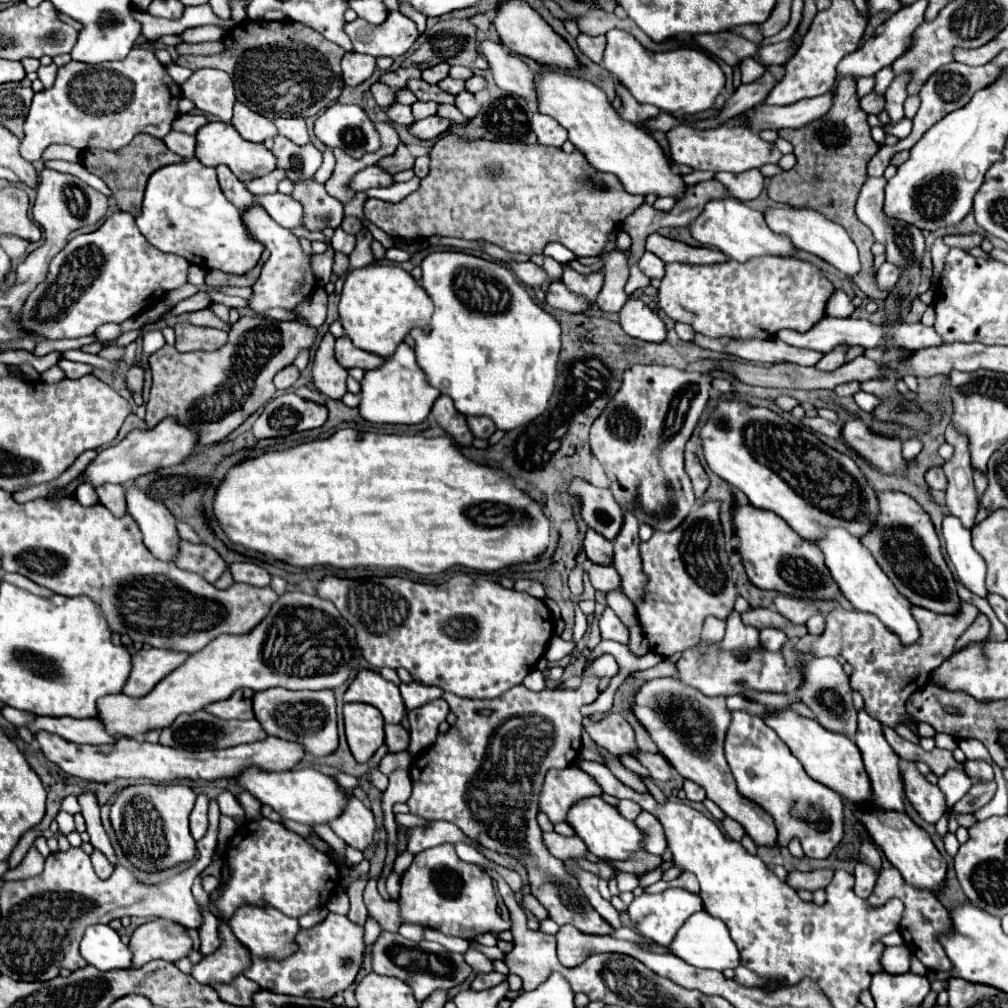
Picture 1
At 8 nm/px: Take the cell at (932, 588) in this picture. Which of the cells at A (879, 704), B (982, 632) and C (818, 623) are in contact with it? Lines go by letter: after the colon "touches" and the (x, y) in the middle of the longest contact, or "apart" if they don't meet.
A: touches (945, 614)
B: apart
C: apart

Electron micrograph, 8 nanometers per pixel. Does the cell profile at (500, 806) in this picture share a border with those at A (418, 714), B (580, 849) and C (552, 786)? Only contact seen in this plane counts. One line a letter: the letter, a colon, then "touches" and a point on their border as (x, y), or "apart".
A: touches (427, 747)
B: touches (550, 850)
C: touches (544, 780)

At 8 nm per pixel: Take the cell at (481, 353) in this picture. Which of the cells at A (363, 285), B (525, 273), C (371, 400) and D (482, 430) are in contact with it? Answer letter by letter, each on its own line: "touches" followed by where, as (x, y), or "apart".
A: touches (431, 313)
B: touches (516, 277)
C: touches (424, 374)
D: touches (485, 415)

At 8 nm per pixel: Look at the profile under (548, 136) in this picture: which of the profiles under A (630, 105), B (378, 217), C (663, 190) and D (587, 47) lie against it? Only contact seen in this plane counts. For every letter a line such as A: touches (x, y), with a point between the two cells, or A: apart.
A: apart
B: touches (548, 145)
C: touches (555, 122)
D: apart

